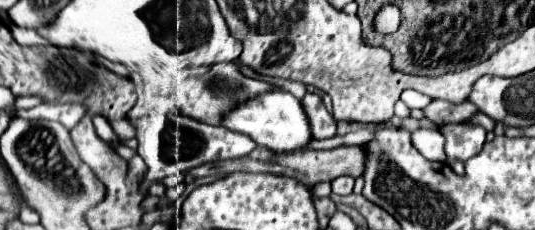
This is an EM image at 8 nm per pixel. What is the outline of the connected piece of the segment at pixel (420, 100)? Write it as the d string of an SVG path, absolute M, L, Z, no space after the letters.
M405 90L405 92L401 94L401 100L403 100L411 110L413 110L413 108L423 110L423 108L431 102L429 96L423 96L421 92L415 92L415 90Z

